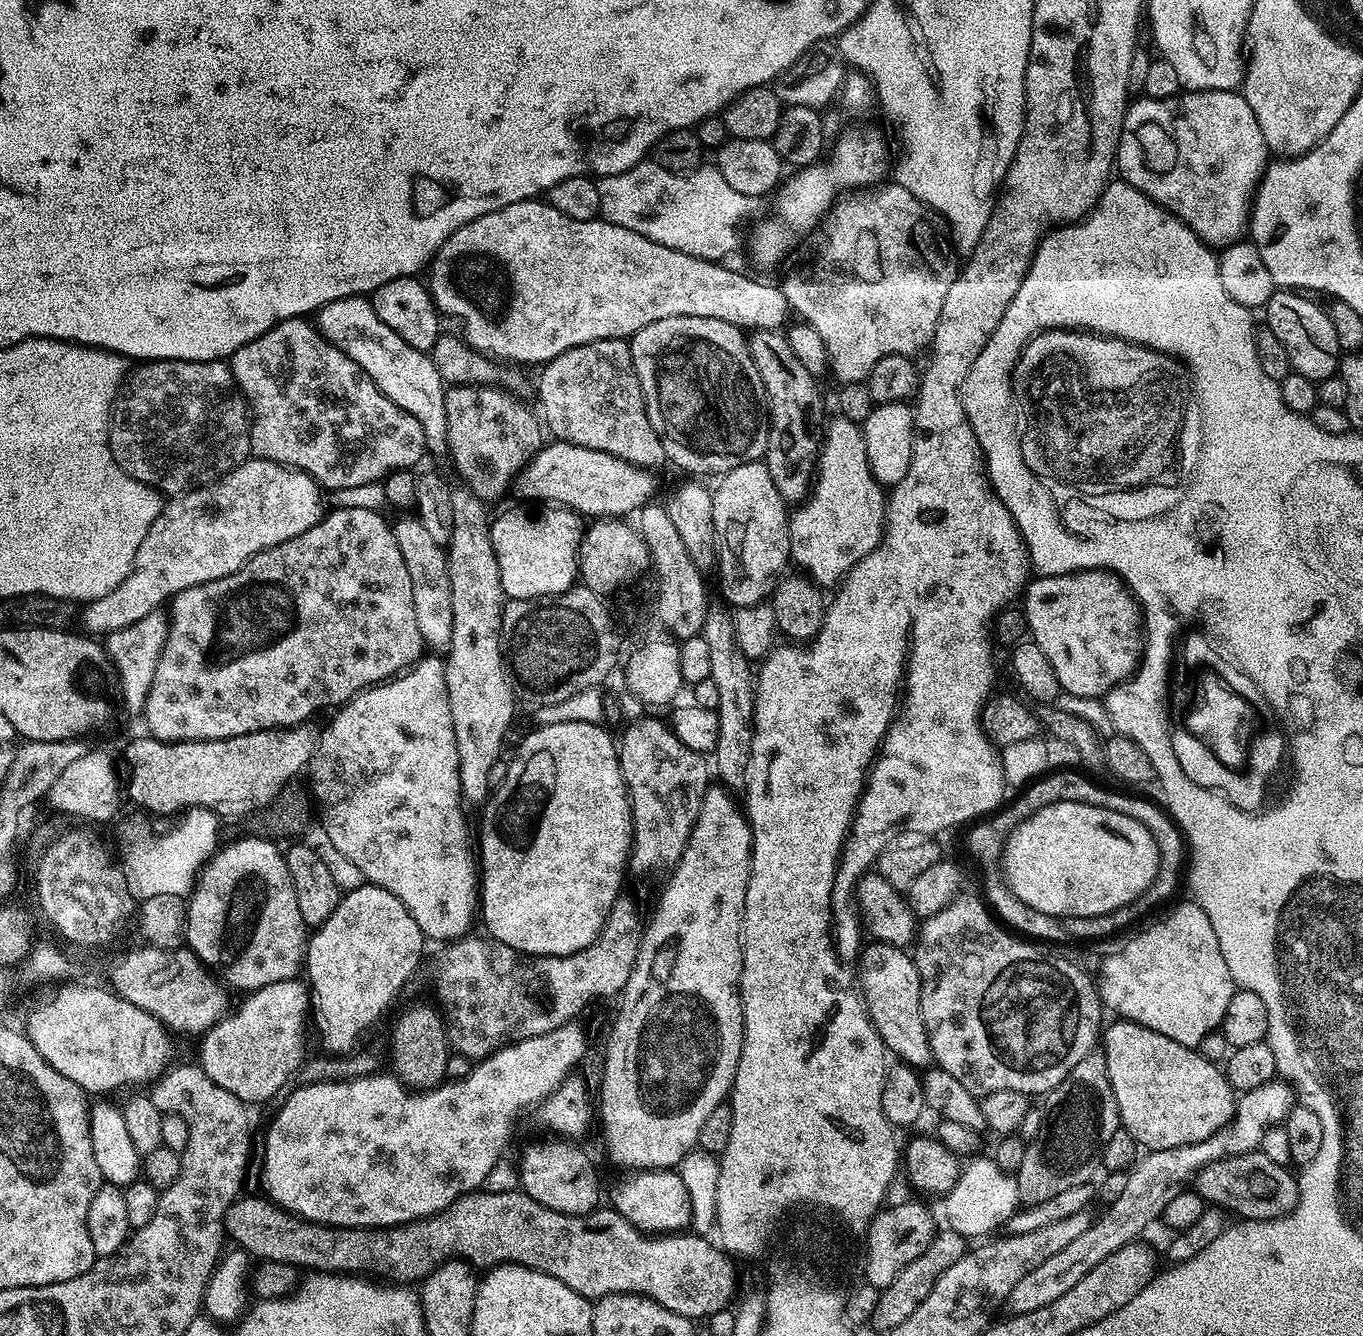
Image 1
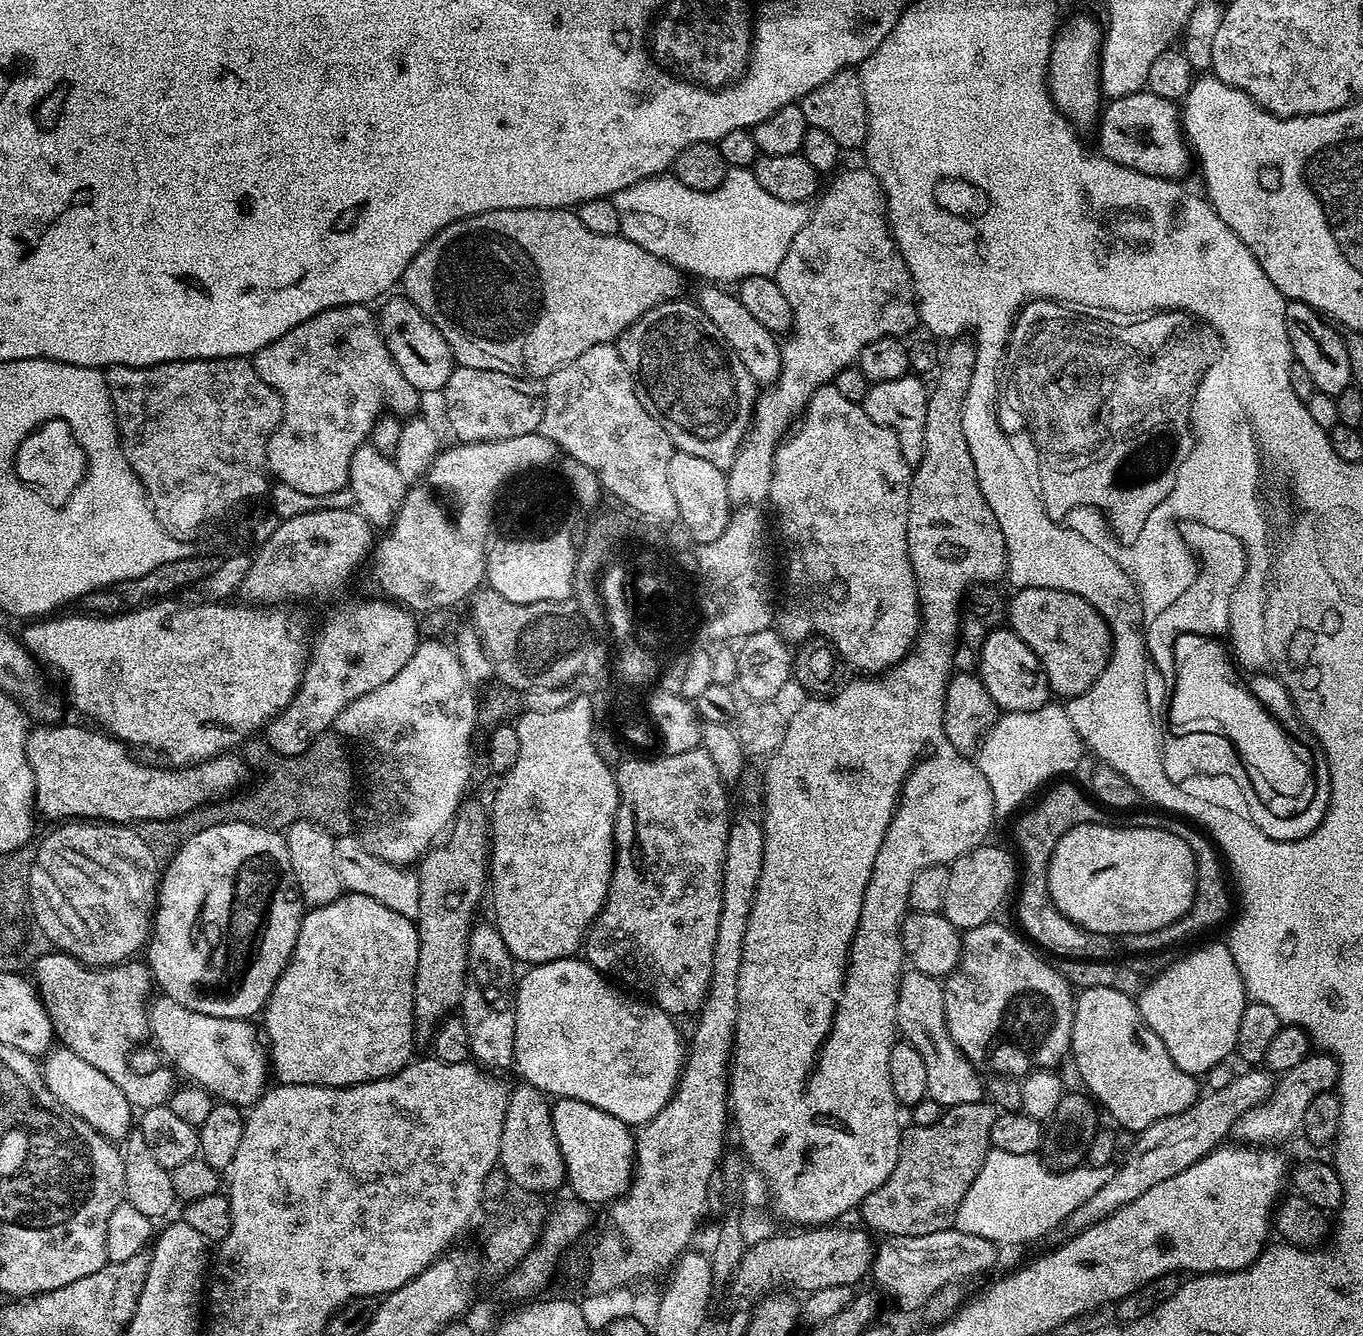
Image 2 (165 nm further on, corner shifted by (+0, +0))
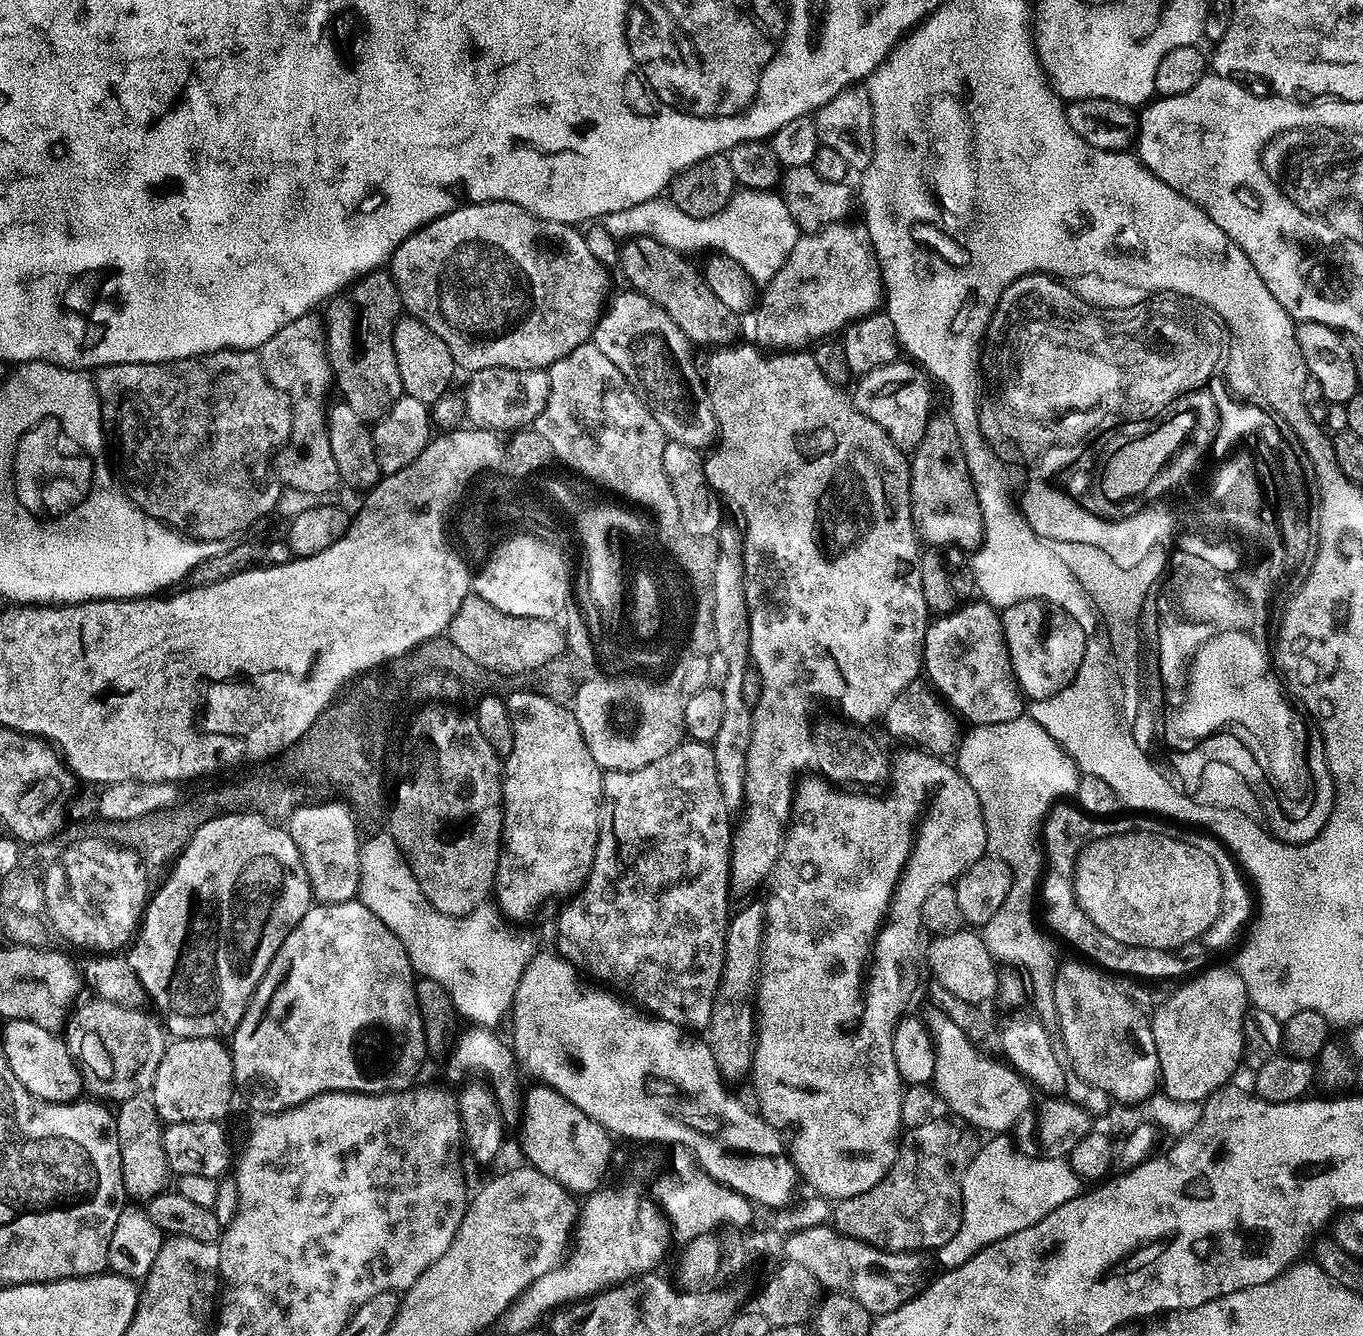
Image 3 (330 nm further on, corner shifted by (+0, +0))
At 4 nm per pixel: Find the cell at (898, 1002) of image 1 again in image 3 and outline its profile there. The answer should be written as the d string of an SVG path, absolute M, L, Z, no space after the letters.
M943 1007L930 1009L926 1023L934 1042L932 1084L943 1107L945 1104L953 1112L949 1112L953 1117L981 1133L1011 1133L1017 1122L1033 1107L1032 1085L1011 1064L976 1048L961 1027L950 1020Z

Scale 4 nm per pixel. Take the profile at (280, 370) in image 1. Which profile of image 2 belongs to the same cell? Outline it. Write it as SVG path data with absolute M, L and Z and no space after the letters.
M343 304L337 308L327 308L318 314L314 314L310 318L306 318L306 322L294 326L294 330L286 330L286 334L282 334L282 338L278 338L274 342L270 342L270 346L258 350L251 357L251 362L255 366L258 375L262 378L262 382L269 384L280 395L282 406L284 407L282 422L276 427L272 437L268 439L269 473L277 481L285 483L286 486L292 486L295 490L302 490L303 494L332 498L335 497L335 492L341 491L343 493L347 489L350 458L354 458L354 450L358 450L358 446L362 446L371 437L374 422L385 409L391 415L401 418L411 418L421 411L420 400L422 400L422 394L414 386L410 386L410 382L406 382L406 378L402 378L402 370L398 370L398 366L386 346L384 335L380 332L377 317L374 315L373 309L367 304Z

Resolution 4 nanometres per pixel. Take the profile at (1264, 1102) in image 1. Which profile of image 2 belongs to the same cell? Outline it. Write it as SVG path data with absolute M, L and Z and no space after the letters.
M1309 1054L1294 1066L1294 1070L1283 1073L1275 1081L1272 1093L1258 1106L1246 1110L1232 1127L1231 1135L1237 1136L1244 1146L1280 1146L1283 1140L1301 1131L1306 1118L1306 1106L1318 1098L1318 1094L1333 1091L1342 1079L1340 1063L1331 1054Z

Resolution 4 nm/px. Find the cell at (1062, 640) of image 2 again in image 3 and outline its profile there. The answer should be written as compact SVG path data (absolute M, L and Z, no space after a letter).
M1027 600L1014 602L1014 606L1003 609L1002 619L1012 672L1021 693L1029 701L1050 698L1074 682L1090 640L1082 626L1066 610L1043 600Z

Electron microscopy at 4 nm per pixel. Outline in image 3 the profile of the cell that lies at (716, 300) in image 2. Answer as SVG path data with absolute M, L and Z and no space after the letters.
M645 236L625 239L618 248L618 264L624 267L624 274L632 283L629 285L662 306L662 310L666 310L670 318L678 322L693 345L731 345L740 332L741 317L732 312L730 306L726 306L718 294L714 294L714 290L710 290L704 281L703 271L688 260L691 259L685 253L675 252L670 246L662 246L662 242L654 242L654 238Z

